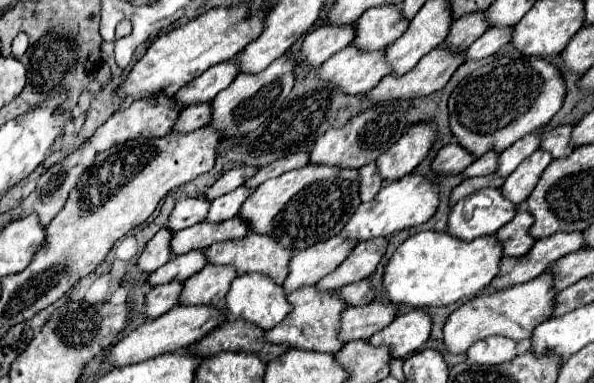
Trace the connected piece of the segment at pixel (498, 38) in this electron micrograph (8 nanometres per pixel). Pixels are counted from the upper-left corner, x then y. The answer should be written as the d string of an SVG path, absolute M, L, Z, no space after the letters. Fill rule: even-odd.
M490 28L480 36L466 52L464 60L482 60L494 52L498 52L504 44L508 44L512 38L512 28Z

